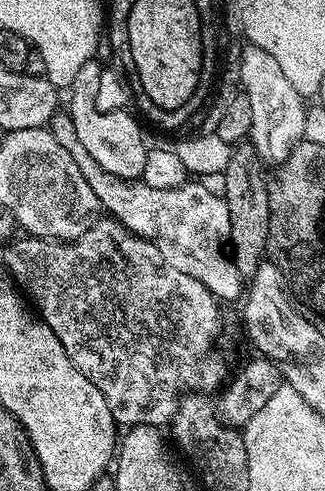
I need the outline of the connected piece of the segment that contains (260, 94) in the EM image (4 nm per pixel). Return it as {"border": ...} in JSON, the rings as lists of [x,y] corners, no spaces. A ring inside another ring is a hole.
{"border":[[[251,45],[241,49],[240,87],[250,101],[251,144],[265,164],[279,165],[304,139],[305,96],[290,85],[278,61],[274,61],[266,49]]]}

